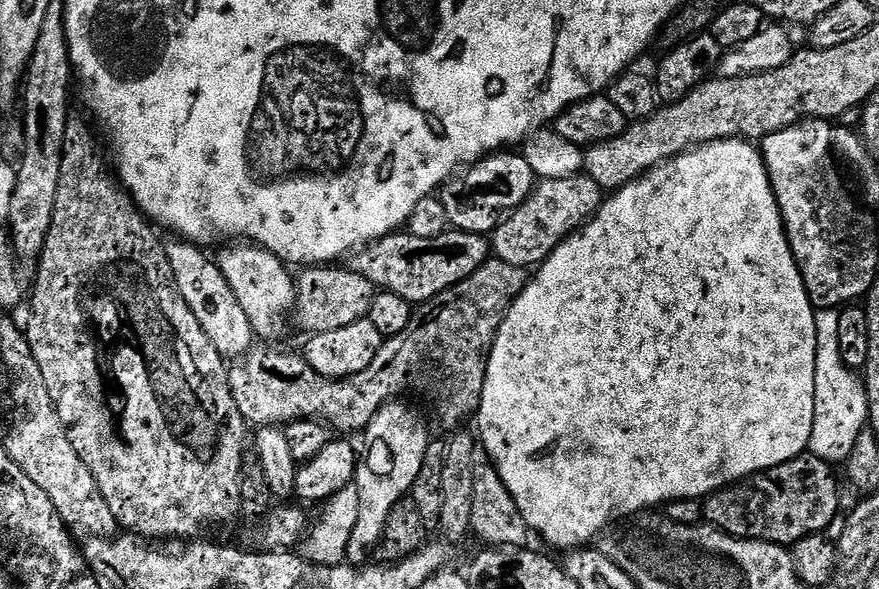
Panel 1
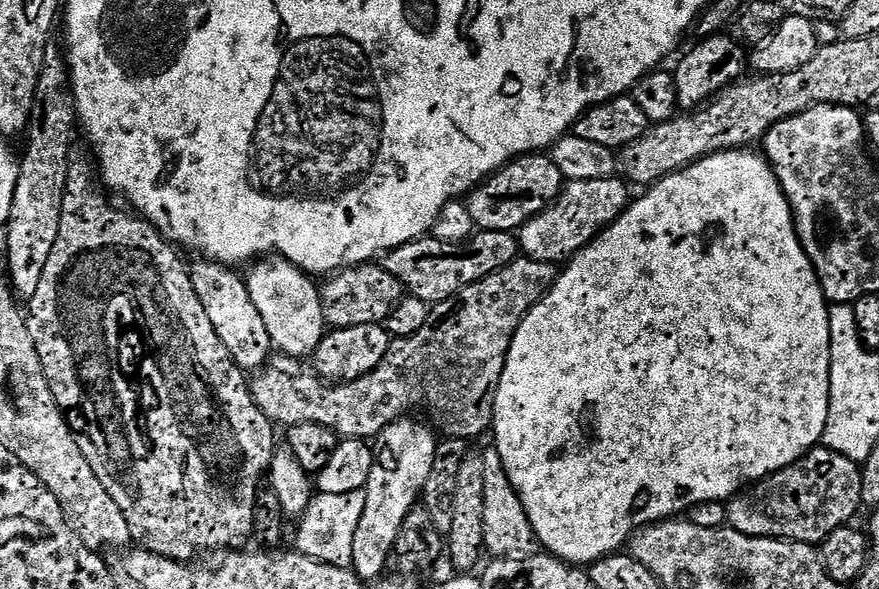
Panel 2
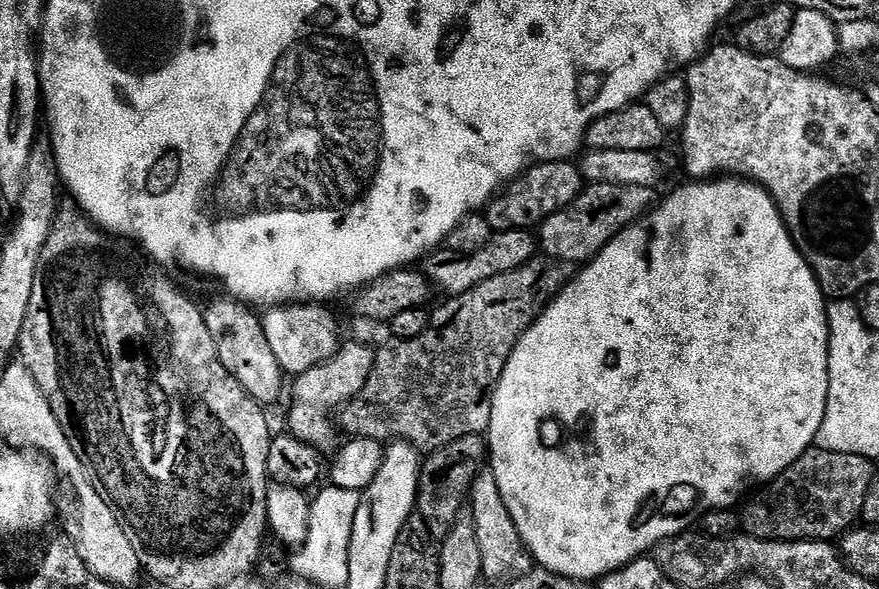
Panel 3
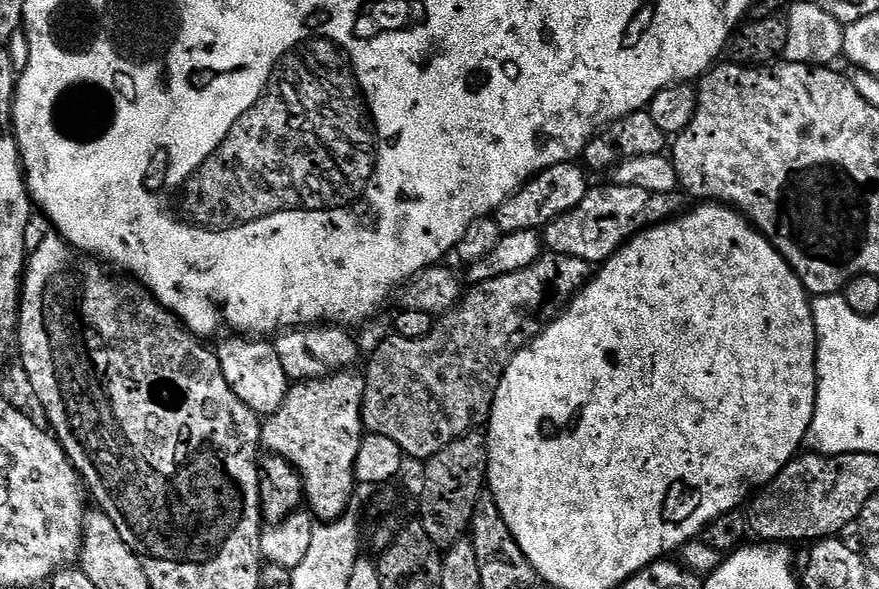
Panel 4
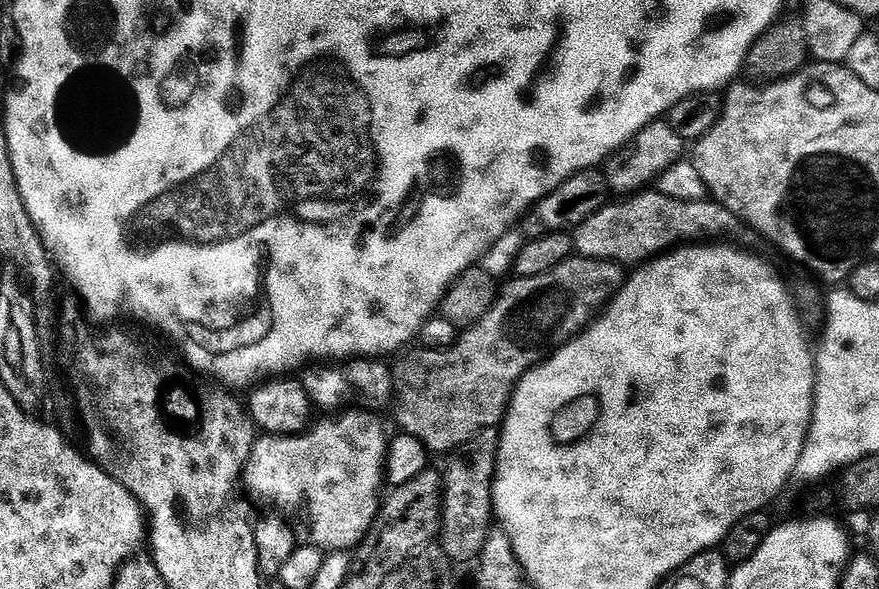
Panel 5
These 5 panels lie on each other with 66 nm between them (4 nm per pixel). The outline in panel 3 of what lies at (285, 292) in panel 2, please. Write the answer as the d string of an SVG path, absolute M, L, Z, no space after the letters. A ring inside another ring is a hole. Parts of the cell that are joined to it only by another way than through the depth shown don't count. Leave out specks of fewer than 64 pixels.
M316 302L304 303L308 304L294 304L290 308L284 309L272 308L268 313L263 313L262 316L266 339L270 342L270 349L273 350L274 357L280 363L283 371L292 378L298 377L306 370L333 358L335 354L339 353L342 343L340 326L335 316L326 309L328 307Z

